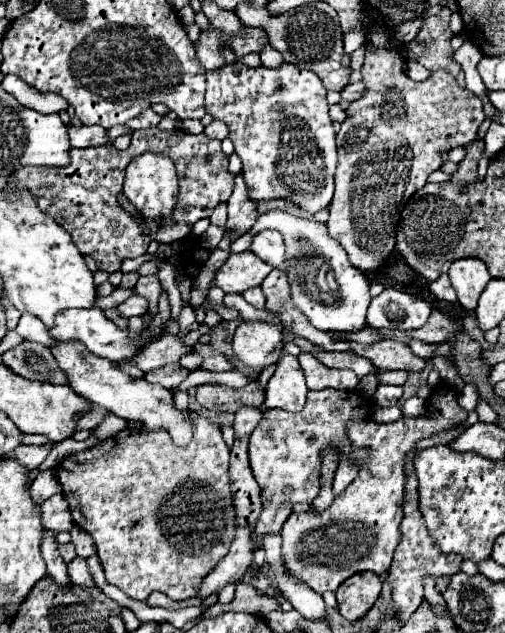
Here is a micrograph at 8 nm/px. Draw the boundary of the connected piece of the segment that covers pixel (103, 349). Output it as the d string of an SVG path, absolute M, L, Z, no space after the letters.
M90 308L90 310L64 310L56 316L56 328L50 330L52 338L60 338L60 340L80 340L86 344L86 348L96 354L96 356L104 356L112 362L120 362L120 360L132 360L138 350L142 350L142 346L148 346L152 340L158 340L158 334L150 332L148 326L142 328L142 332L138 336L130 336L128 328L120 328L116 326L112 320L108 320L104 316L104 312L100 308Z

